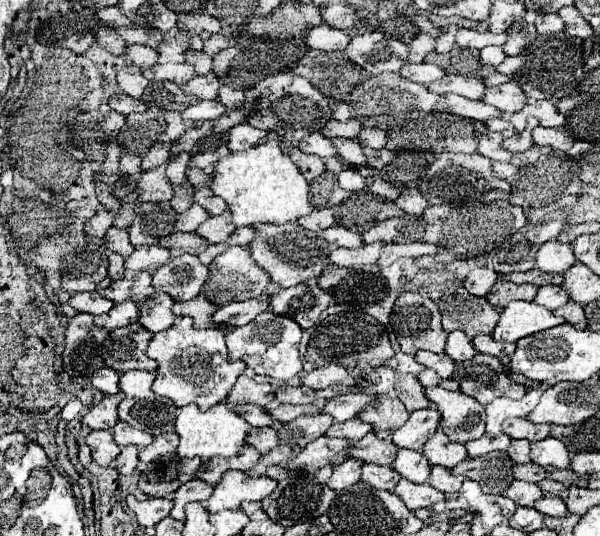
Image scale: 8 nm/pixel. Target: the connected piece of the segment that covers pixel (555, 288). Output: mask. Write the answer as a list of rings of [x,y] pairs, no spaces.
[[[546,285],[546,287],[540,287],[540,291],[538,291],[534,301],[544,305],[546,309],[554,311],[554,309],[558,309],[564,303],[570,301],[570,293],[562,285]]]

